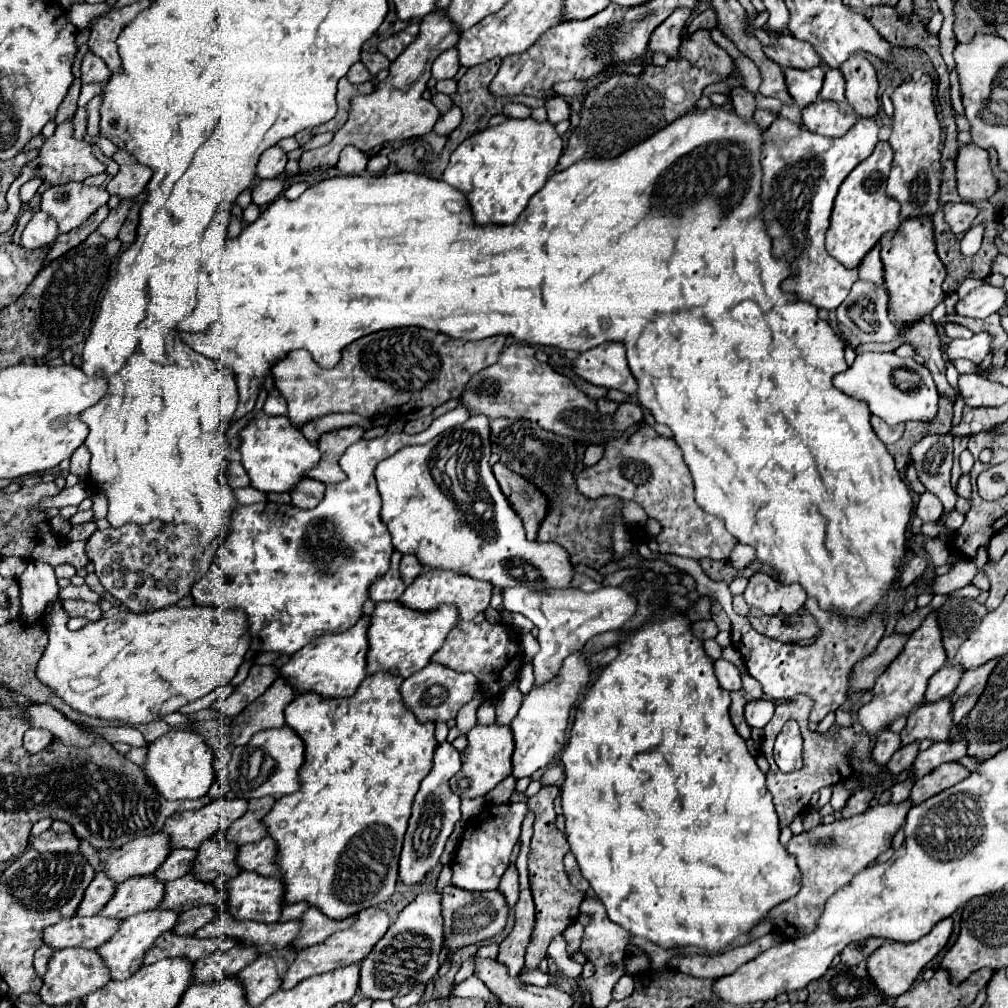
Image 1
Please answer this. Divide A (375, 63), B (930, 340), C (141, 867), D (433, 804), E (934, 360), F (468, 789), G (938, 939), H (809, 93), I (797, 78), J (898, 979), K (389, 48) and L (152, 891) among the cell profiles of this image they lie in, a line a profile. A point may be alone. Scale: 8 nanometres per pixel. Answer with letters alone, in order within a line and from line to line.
A
B E
C
D
F
G J
H I
K
L

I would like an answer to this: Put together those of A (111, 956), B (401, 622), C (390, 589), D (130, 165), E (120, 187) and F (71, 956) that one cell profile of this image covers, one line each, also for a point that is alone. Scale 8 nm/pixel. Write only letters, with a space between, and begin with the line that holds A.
A
B
C
D E
F

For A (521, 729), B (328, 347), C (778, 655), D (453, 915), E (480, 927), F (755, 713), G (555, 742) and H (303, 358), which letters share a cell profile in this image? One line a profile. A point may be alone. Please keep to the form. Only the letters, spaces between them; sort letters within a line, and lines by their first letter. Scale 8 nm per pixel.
A G
B
C
D E
F
H

